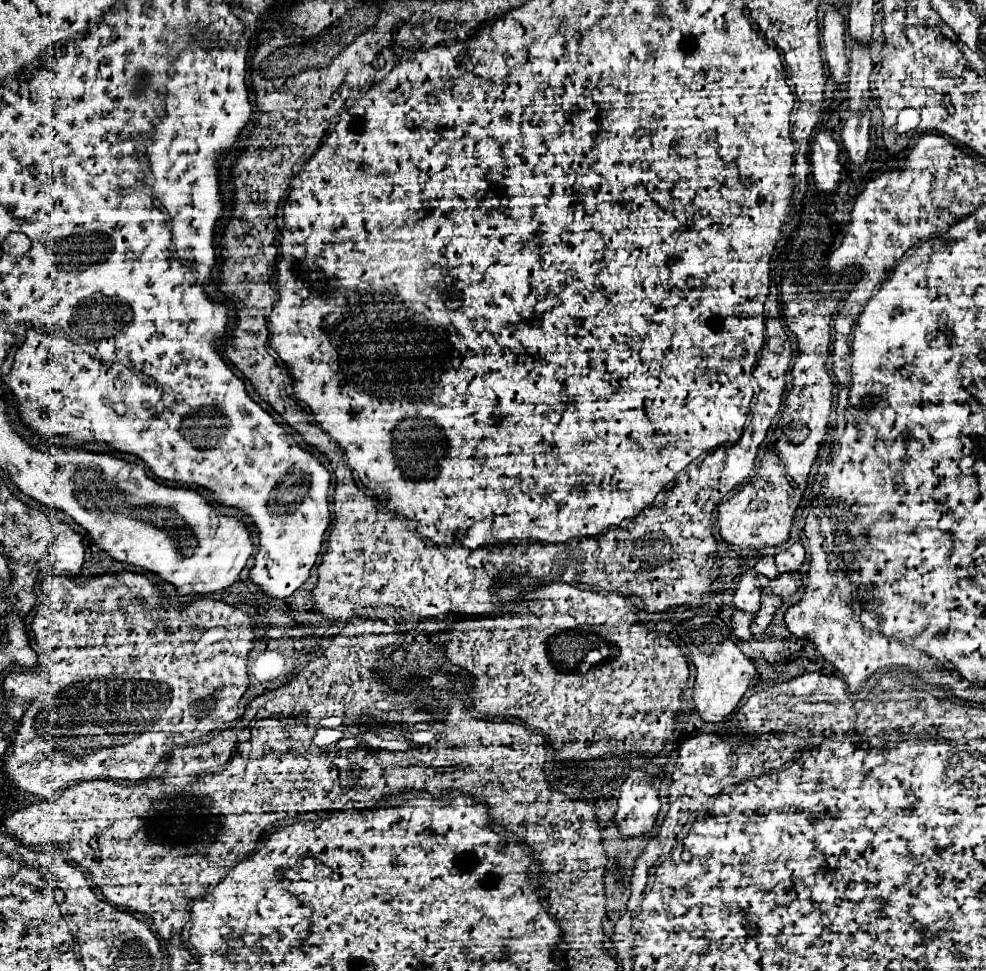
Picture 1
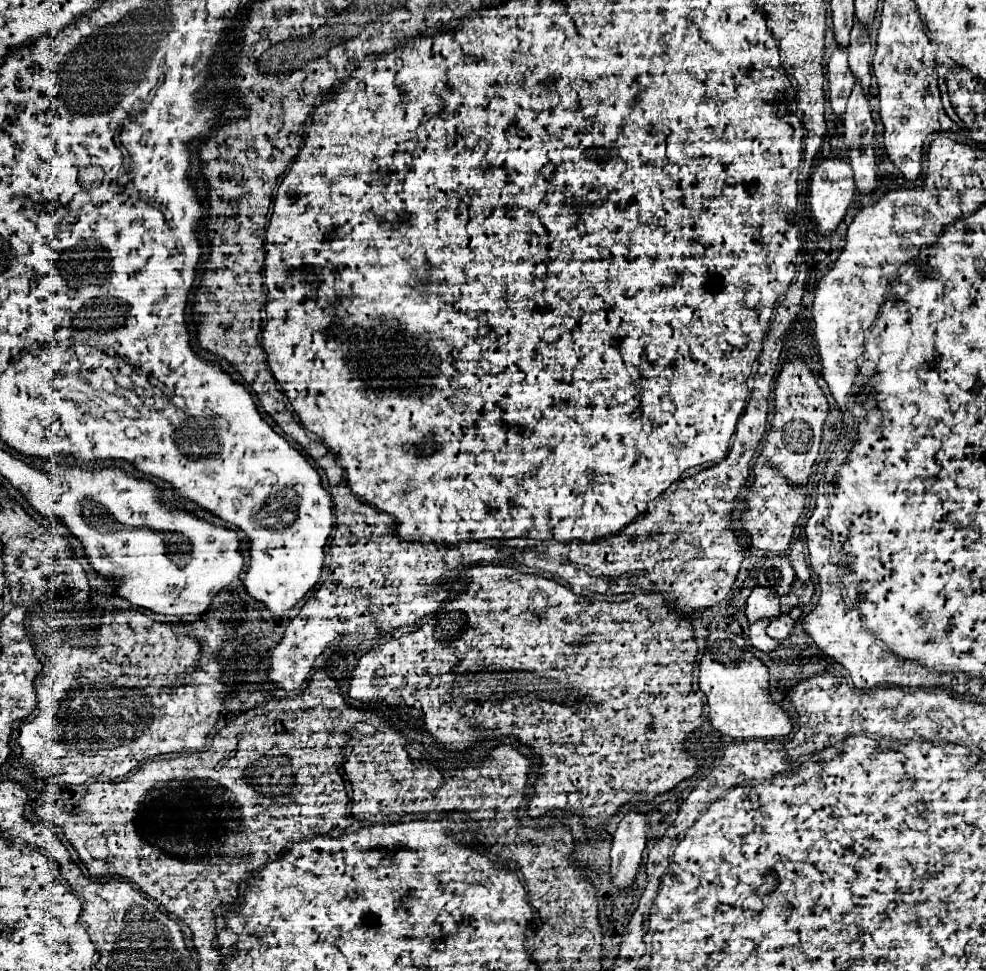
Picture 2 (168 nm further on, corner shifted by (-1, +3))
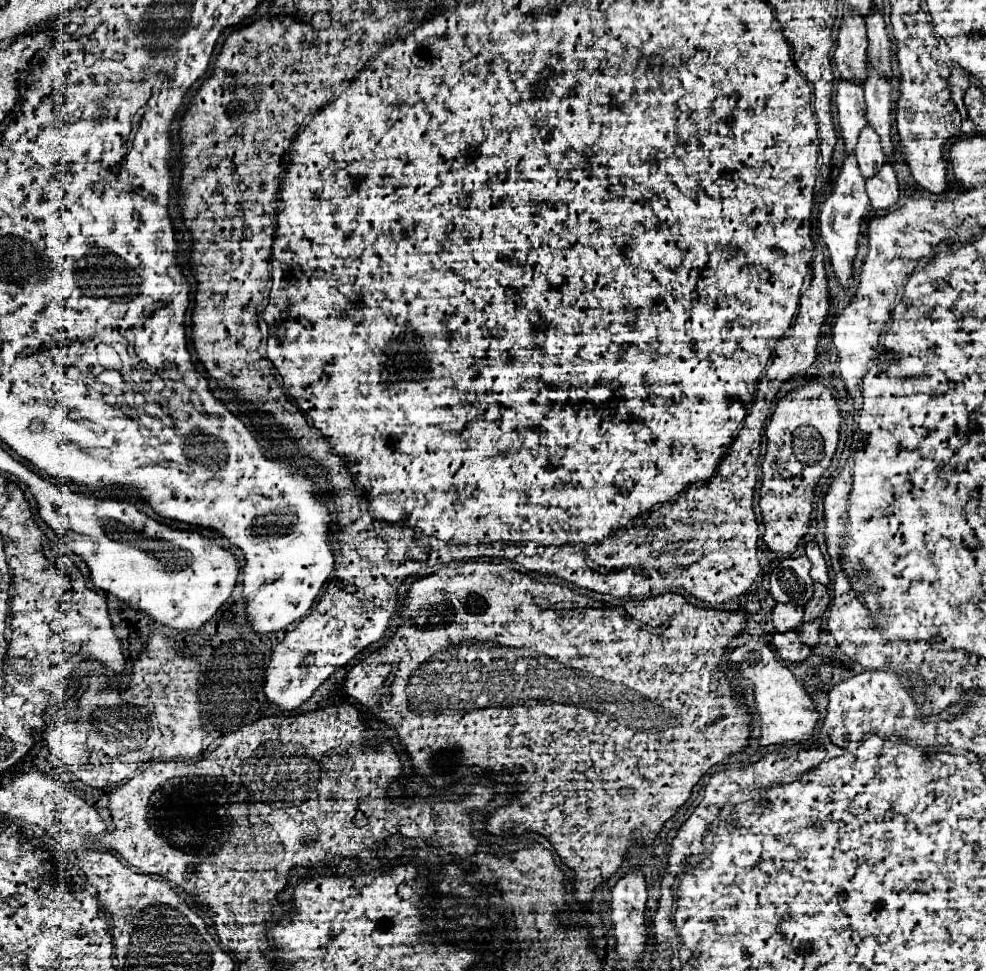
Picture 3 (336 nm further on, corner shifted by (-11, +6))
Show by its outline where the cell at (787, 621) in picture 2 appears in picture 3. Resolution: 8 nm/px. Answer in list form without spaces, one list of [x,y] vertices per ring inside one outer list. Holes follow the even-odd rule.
[[[814,620],[814,622],[804,622],[802,624],[802,632],[798,632],[800,638],[804,638],[810,647],[818,644],[818,636],[820,636],[820,630],[822,630],[822,620]]]

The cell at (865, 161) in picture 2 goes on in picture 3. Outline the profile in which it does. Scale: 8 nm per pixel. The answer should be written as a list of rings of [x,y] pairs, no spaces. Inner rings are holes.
[[[884,164],[878,176],[866,180],[866,192],[874,210],[892,208],[898,202],[898,182],[890,164]]]

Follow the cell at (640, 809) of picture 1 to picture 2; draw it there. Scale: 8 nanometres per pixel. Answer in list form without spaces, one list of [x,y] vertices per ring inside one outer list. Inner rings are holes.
[[[630,809],[612,839],[612,865],[610,875],[612,883],[620,889],[628,889],[634,883],[634,875],[642,861],[642,853],[648,845],[650,817],[644,811]]]

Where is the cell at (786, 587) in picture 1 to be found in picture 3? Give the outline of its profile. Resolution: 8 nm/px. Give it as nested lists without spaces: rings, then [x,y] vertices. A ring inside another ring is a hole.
[[[814,584],[814,596],[808,602],[808,606],[804,608],[804,620],[812,622],[812,620],[824,616],[828,604],[830,604],[830,588],[822,586],[822,584]]]

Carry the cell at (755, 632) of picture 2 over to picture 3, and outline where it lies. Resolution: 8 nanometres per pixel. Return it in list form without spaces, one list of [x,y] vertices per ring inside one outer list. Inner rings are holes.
[[[784,632],[784,634],[774,634],[772,644],[776,646],[776,652],[780,658],[788,662],[804,662],[810,656],[810,646],[804,644],[796,632]]]

